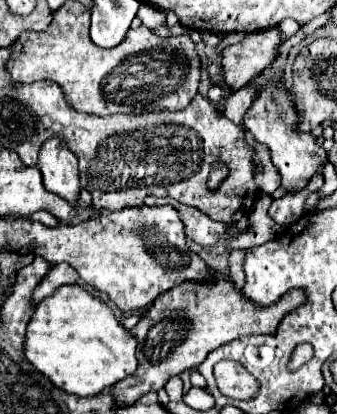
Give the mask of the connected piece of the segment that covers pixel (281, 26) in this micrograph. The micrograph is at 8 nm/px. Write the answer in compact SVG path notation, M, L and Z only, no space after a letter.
M286 18L278 24L278 29L283 40L295 35L299 30L298 27L300 28L298 23L291 18Z

